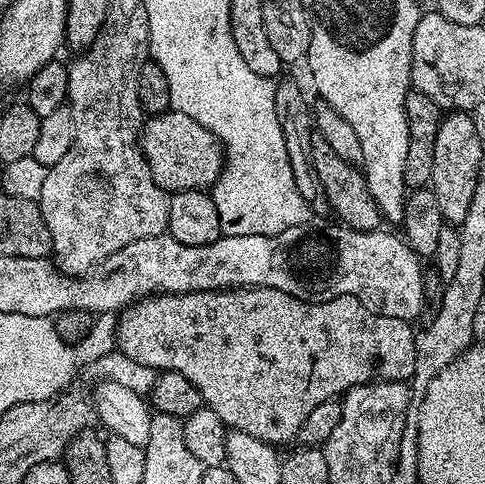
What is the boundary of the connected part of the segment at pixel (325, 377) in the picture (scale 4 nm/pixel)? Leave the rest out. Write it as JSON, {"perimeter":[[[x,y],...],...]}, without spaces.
{"perimeter":[[[223,288],[220,292],[169,292],[154,296],[144,296],[142,300],[137,300],[134,304],[127,305],[122,312],[118,313],[117,327],[115,330],[117,348],[118,351],[125,354],[125,358],[133,358],[133,362],[141,362],[141,366],[149,366],[150,368],[165,372],[180,372],[181,374],[185,374],[185,378],[189,378],[189,382],[193,382],[193,386],[197,386],[204,405],[211,408],[213,414],[217,414],[217,418],[221,418],[221,422],[228,429],[244,432],[245,434],[251,435],[253,439],[259,439],[261,442],[272,446],[280,446],[279,444],[287,444],[290,440],[294,441],[298,437],[305,418],[309,418],[309,414],[313,414],[313,410],[317,410],[317,406],[321,406],[321,402],[329,402],[330,400],[342,397],[343,393],[348,392],[350,388],[358,384],[370,384],[374,380],[402,380],[407,382],[415,375],[415,363],[417,362],[417,346],[415,342],[417,332],[416,329],[411,329],[412,325],[408,321],[402,320],[401,318],[389,318],[388,316],[371,312],[356,296],[331,296],[326,299],[321,301],[320,304],[315,304],[316,302],[308,302],[297,298],[294,294],[285,294],[281,290],[273,290],[272,288]]]}

